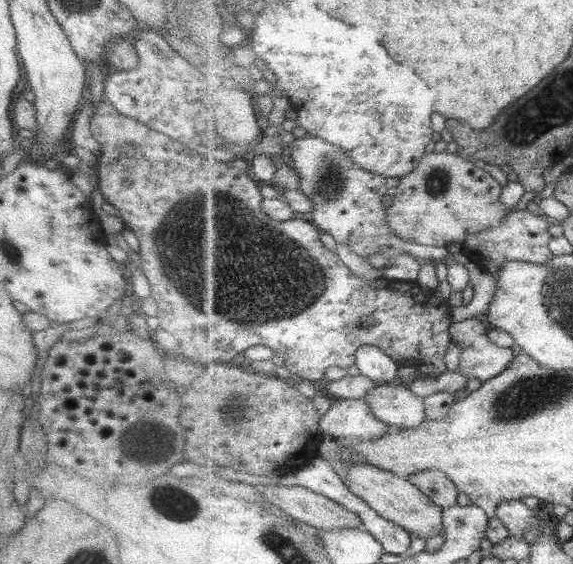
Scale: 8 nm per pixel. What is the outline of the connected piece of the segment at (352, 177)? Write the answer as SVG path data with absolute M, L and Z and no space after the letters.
M306 134L303 138L295 138L295 141L287 147L287 153L290 163L297 170L299 178L301 178L301 185L299 185L300 191L303 191L308 199L313 201L314 211L312 212L312 223L317 225L321 232L330 234L336 244L347 245L349 250L352 250L357 256L365 260L365 262L371 257L371 254L381 252L387 246L393 246L393 248L405 252L406 255L415 257L420 262L445 262L448 258L447 247L413 244L404 241L401 237L397 237L389 228L386 221L388 215L387 208L383 207L383 203L381 203L383 195L387 193L387 190L390 190L387 188L386 177L358 166L343 147L333 145L327 139Z

